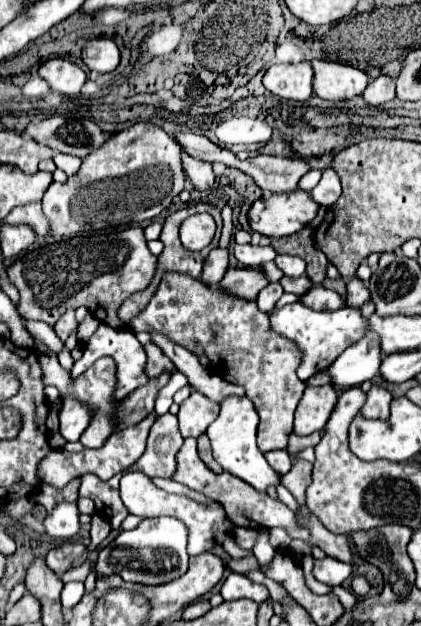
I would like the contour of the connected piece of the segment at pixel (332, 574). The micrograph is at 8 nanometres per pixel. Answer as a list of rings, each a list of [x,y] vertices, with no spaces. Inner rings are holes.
[[[324,557],[322,561],[314,561],[314,577],[326,585],[342,585],[352,575],[352,567],[348,563]]]

